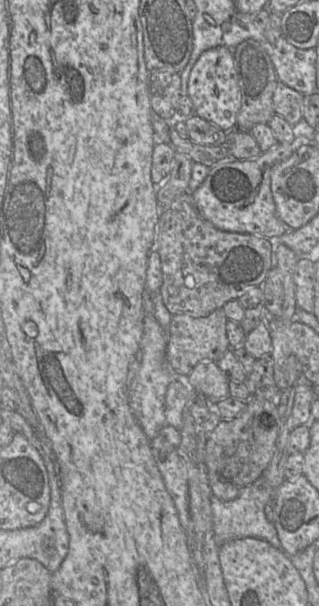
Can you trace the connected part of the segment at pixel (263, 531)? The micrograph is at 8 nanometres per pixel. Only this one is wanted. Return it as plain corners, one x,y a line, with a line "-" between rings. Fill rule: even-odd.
264,477
258,478
248,486
240,488
238,497
231,501
223,501
214,494
211,496
211,508
213,513
213,530
215,542
218,546
223,543
244,537
261,538
271,543
276,549
282,550
282,544
276,528
268,520
265,514
266,503
269,503
270,487

